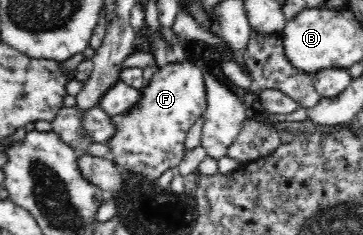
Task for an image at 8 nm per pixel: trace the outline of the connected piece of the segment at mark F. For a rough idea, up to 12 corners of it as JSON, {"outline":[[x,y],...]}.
{"outline":[[156,69],[105,142],[121,170],[156,183],[178,167],[207,107],[203,70]]}

